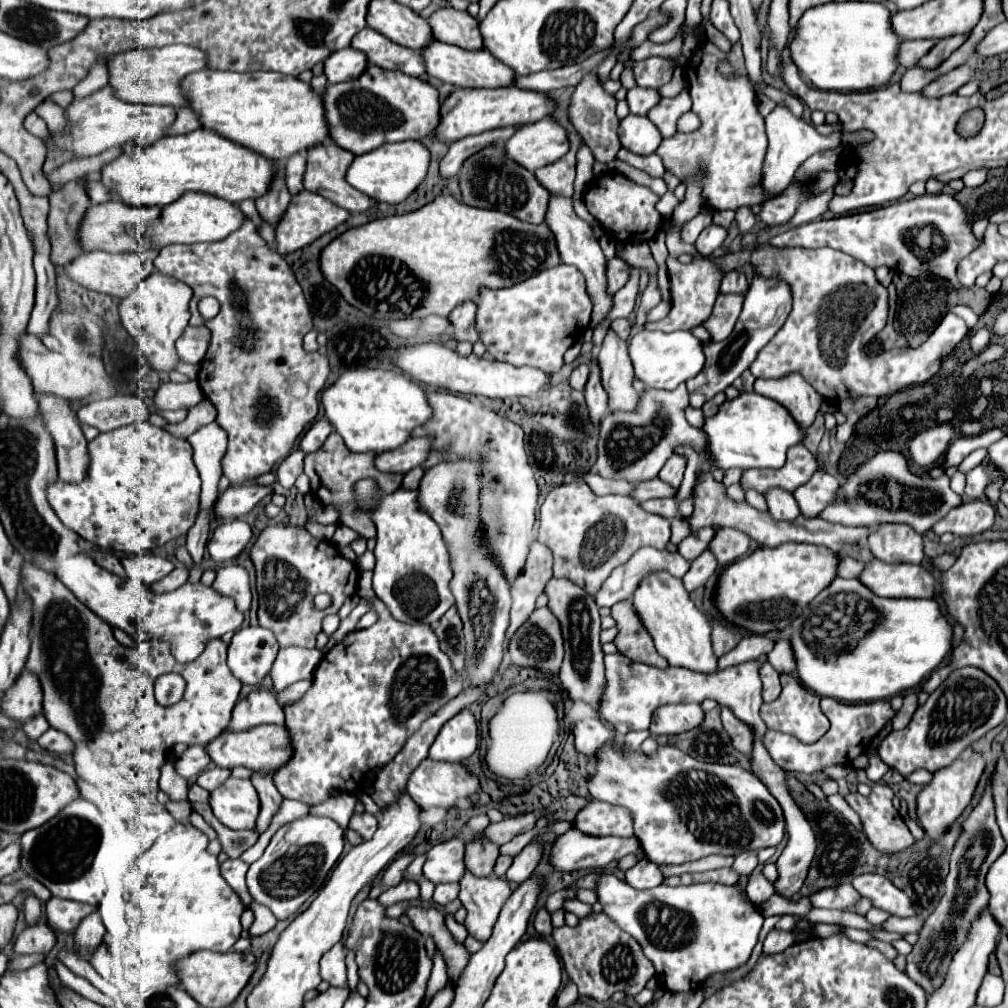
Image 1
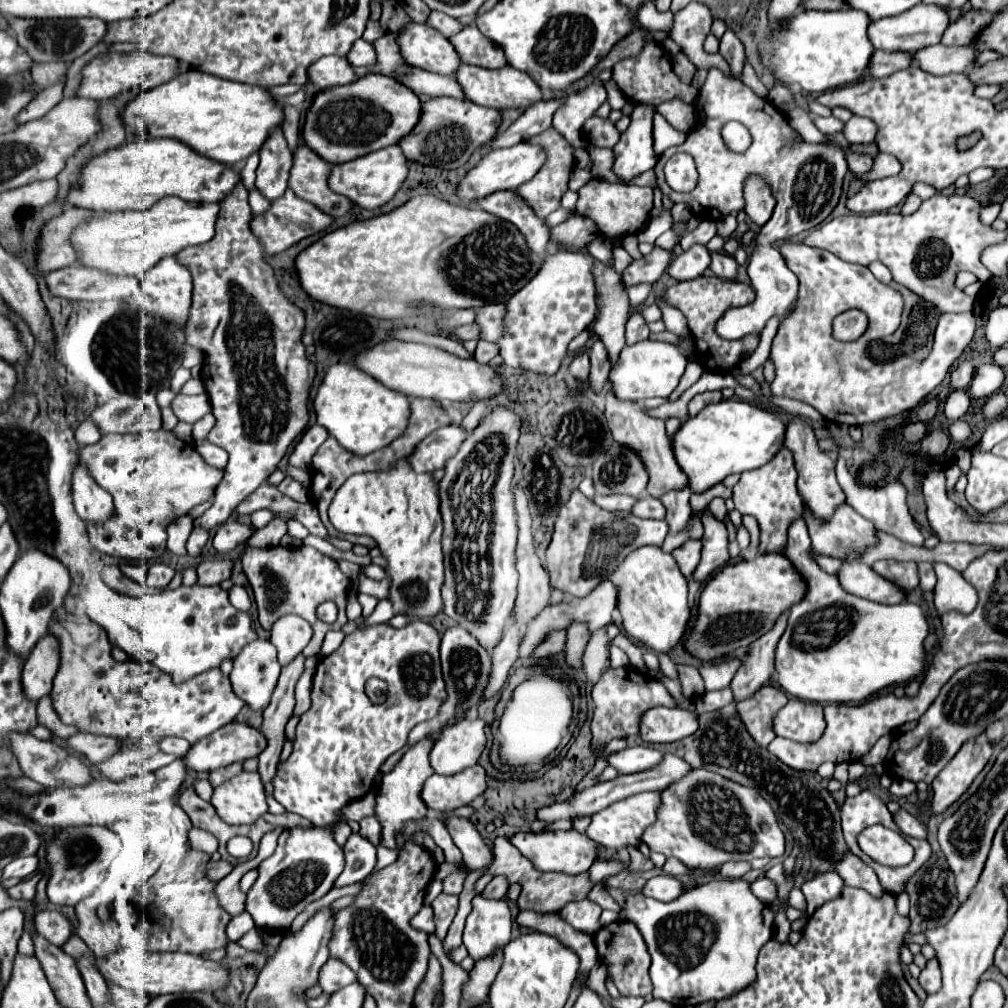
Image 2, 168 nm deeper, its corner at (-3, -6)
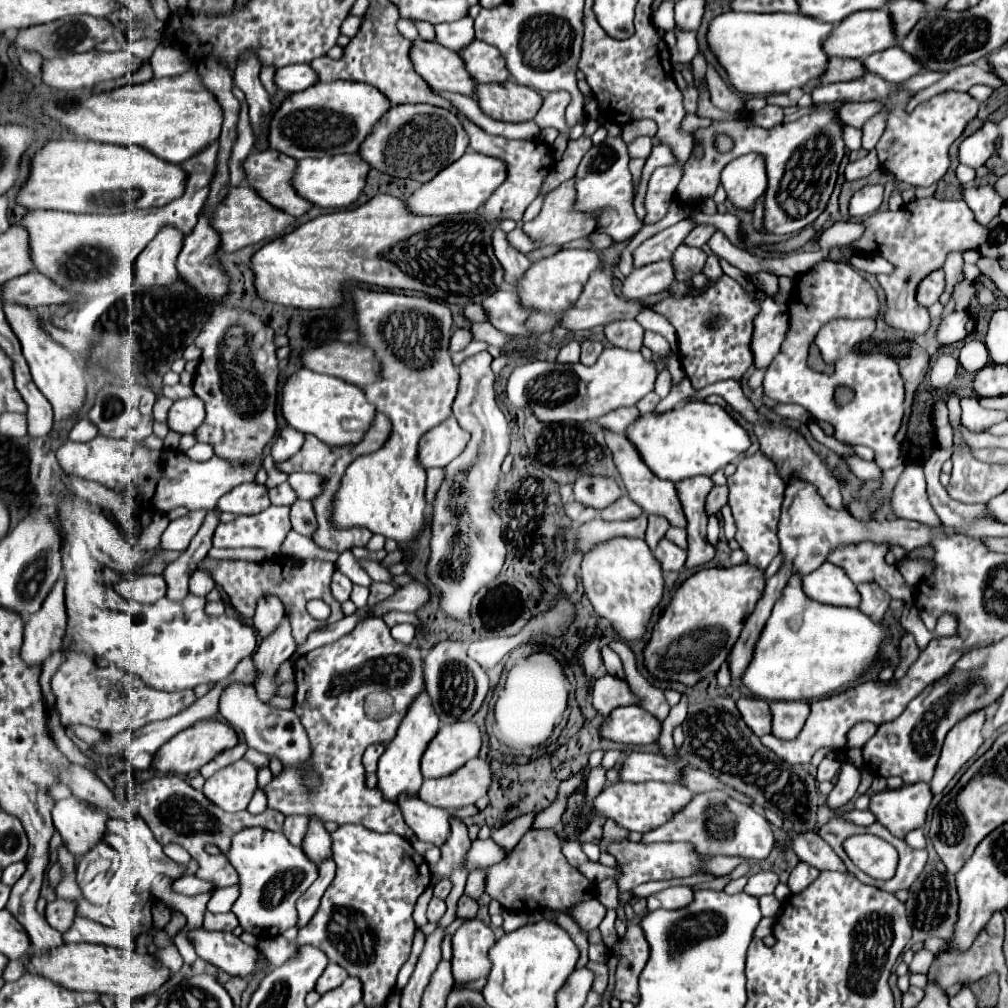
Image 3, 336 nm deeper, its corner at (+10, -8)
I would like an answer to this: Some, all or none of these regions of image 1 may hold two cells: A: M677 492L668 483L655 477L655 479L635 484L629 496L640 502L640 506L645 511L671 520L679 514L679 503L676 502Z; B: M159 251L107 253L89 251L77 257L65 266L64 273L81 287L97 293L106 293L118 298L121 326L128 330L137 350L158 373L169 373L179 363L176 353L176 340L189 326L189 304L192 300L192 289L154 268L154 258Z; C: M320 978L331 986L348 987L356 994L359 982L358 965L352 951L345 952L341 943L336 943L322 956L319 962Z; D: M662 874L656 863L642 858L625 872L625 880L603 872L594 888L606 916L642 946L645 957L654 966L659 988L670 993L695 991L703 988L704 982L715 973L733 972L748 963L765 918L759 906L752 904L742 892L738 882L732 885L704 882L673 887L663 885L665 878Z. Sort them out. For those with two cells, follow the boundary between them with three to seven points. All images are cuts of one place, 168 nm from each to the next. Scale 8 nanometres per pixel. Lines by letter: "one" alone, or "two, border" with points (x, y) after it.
A: two, border (675, 497), (660, 496), (644, 499), (640, 502)
B: two, border (155, 270), (144, 278), (130, 294), (120, 300)
C: two, border (346, 952), (344, 961), (346, 965), (347, 986)
D: two, border (624, 881), (639, 889), (662, 885)

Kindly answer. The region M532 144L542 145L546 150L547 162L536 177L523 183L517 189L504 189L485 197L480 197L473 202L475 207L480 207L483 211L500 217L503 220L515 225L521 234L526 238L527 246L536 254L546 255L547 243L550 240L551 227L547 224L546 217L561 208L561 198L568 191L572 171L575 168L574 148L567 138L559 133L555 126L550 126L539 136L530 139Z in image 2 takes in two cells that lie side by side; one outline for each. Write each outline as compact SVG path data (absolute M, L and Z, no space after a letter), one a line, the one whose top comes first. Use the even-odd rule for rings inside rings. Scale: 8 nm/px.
M550 126L539 136L532 137L530 142L543 146L543 150L546 150L548 155L547 162L537 172L536 177L530 179L527 183L523 183L516 190L533 207L539 217L546 218L551 212L561 208L561 198L569 189L571 174L575 168L574 148L567 141L567 138L559 133L558 129L555 129L555 126Z
M516 189L490 193L475 200L473 204L491 215L511 222L525 236L527 246L530 246L533 253L546 255L551 227L546 218L539 217Z

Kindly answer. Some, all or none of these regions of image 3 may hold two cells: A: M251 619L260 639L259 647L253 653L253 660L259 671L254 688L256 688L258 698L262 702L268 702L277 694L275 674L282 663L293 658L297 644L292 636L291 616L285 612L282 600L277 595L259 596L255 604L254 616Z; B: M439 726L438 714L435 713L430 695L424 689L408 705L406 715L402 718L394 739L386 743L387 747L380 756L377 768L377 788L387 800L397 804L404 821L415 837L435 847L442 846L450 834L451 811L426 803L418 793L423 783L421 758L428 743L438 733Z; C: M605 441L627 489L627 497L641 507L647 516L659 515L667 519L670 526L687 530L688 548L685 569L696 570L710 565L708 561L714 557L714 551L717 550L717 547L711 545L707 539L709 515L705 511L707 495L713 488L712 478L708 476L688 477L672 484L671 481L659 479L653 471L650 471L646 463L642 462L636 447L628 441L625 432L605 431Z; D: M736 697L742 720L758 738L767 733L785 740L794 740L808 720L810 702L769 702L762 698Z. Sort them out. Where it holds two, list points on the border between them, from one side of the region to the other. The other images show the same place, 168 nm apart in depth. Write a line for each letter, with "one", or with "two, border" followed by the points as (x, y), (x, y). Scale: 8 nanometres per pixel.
A: two, border (285, 612), (277, 625), (260, 639)
B: two, border (417, 793), (401, 793), (396, 798), (397, 803)
C: two, border (674, 484), (677, 498), (686, 519), (687, 529)
D: two, border (770, 703), (771, 717), (771, 731)

